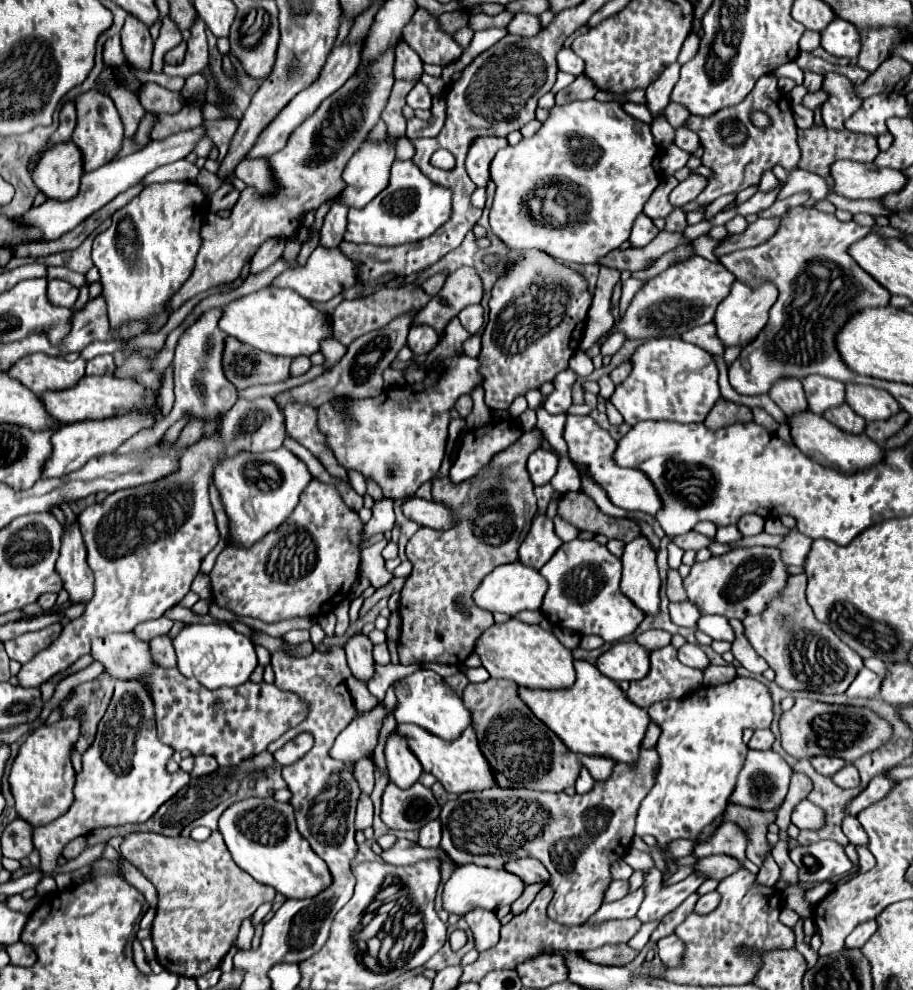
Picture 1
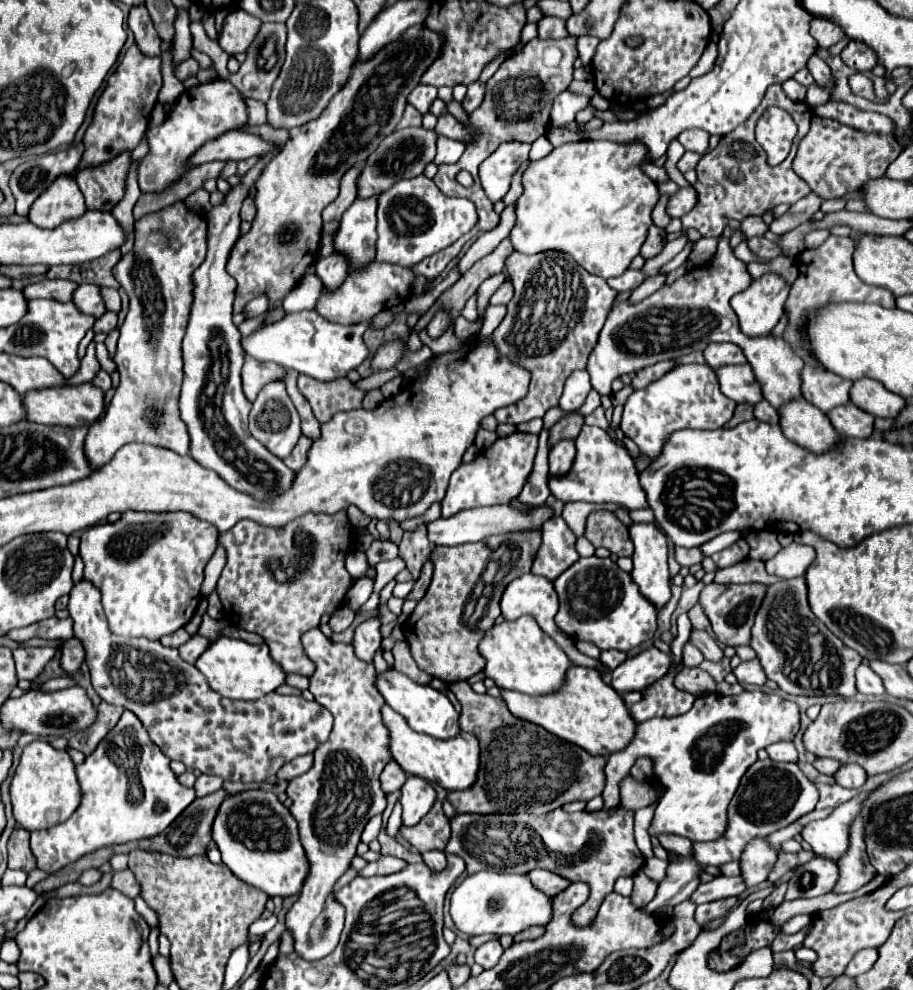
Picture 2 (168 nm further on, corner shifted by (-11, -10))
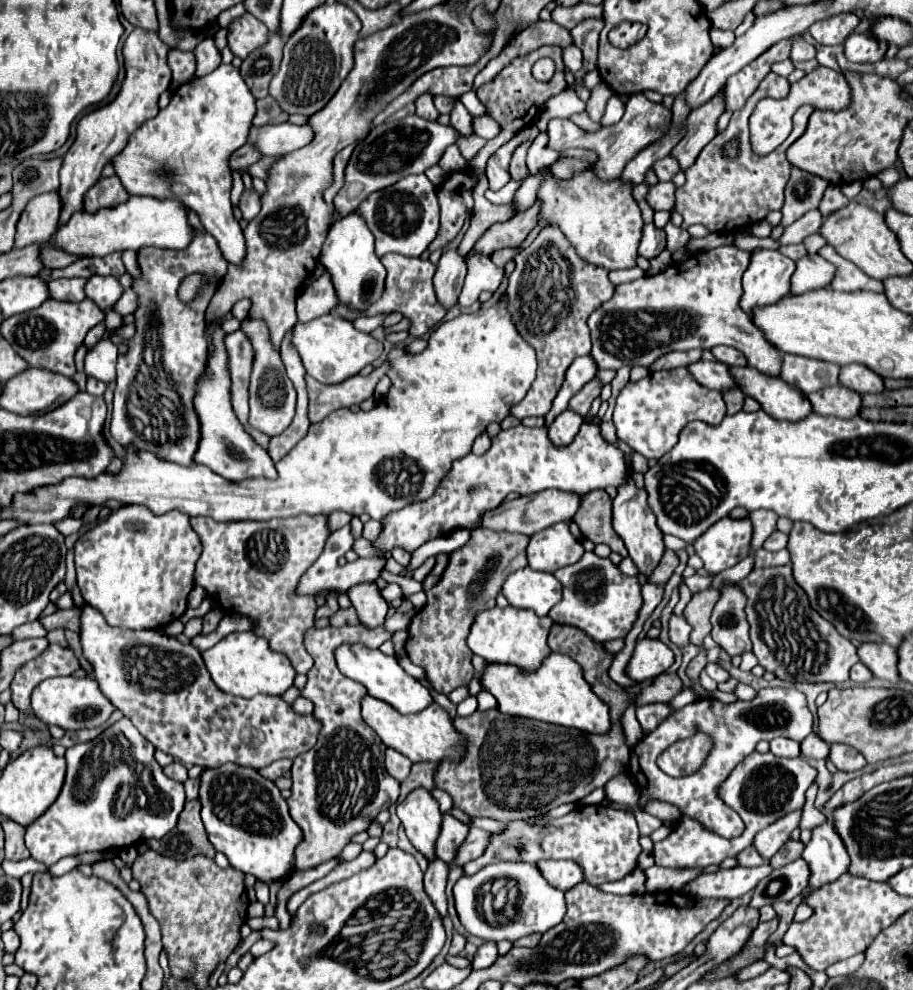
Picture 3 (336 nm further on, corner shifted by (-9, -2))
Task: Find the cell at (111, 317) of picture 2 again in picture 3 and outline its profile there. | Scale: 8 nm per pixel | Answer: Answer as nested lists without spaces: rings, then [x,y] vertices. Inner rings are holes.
[[[102,322],[100,326],[96,326],[96,328],[92,328],[92,330],[88,332],[88,336],[86,336],[86,340],[84,340],[86,350],[92,350],[92,348],[102,340],[102,336],[104,336],[104,322]]]

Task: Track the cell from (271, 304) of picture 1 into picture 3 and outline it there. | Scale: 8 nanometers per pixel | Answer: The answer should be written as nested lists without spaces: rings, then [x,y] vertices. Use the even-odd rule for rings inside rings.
[[[328,314],[328,316],[324,316],[324,318],[316,318],[316,320],[308,322],[308,326],[304,326],[304,324],[298,322],[298,324],[294,326],[292,344],[296,346],[296,350],[298,350],[298,354],[300,354],[302,362],[304,362],[306,372],[308,372],[312,378],[316,378],[318,382],[322,382],[322,384],[340,384],[340,382],[356,376],[364,366],[372,364],[372,362],[382,354],[382,342],[380,342],[380,340],[376,340],[376,338],[370,336],[370,334],[364,334],[364,332],[356,330],[348,320],[344,320],[344,318],[340,318],[340,316],[332,316],[332,314]]]

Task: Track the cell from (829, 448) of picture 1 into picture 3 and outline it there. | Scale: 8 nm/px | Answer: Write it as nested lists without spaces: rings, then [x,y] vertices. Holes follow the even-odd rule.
[[[750,366],[730,368],[736,386],[756,402],[760,402],[762,410],[776,420],[798,422],[800,418],[812,412],[812,406],[796,386],[788,386],[784,380],[762,374]]]

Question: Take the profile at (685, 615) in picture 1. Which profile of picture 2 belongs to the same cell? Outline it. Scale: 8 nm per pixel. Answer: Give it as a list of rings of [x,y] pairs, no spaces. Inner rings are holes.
[[[692,628],[688,642],[694,644],[694,646],[698,646],[698,650],[704,654],[706,660],[718,662],[718,660],[724,656],[722,650],[718,648],[718,644],[712,640],[712,636],[710,636],[706,630],[696,630],[696,628]]]

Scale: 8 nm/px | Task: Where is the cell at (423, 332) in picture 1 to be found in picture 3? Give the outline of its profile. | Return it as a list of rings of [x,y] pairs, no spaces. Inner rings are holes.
[[[458,248],[444,250],[434,274],[434,290],[444,308],[456,306],[456,296],[460,294],[460,286],[464,284],[464,276],[466,262],[464,256],[460,256]]]

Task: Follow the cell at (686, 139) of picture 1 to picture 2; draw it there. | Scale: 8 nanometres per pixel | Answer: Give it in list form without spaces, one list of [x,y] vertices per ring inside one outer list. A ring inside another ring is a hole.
[[[686,152],[682,158],[680,158],[680,162],[678,162],[678,170],[684,174],[684,172],[688,172],[690,168],[694,168],[698,162],[700,162],[700,158],[702,158],[702,154],[696,154],[696,152]]]

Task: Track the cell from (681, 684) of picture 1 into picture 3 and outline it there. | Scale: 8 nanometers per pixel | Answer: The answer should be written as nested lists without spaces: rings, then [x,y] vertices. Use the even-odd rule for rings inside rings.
[[[652,704],[652,706],[636,708],[636,718],[638,718],[640,728],[642,728],[642,738],[646,734],[650,734],[670,714],[672,714],[672,710],[668,708],[668,704]]]

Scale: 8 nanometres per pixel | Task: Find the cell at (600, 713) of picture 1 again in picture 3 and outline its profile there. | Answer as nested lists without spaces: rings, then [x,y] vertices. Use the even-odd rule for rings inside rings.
[[[566,654],[546,656],[534,672],[524,672],[512,664],[486,664],[480,682],[486,692],[496,696],[498,710],[504,714],[578,728],[592,734],[610,730],[610,708],[590,690],[582,676],[582,668]]]

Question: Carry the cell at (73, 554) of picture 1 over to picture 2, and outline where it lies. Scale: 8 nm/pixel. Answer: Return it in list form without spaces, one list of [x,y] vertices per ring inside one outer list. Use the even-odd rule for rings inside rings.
[[[86,578],[74,584],[70,592],[68,612],[74,620],[74,636],[86,642],[86,664],[90,668],[92,686],[100,698],[108,704],[116,704],[132,710],[142,718],[146,730],[150,730],[152,742],[170,758],[186,764],[188,770],[200,770],[202,774],[216,774],[226,782],[264,782],[274,776],[286,762],[296,756],[314,752],[322,742],[328,740],[332,730],[332,714],[318,702],[308,702],[302,696],[280,696],[270,692],[253,701],[233,701],[214,694],[196,666],[184,662],[176,648],[166,648],[160,642],[144,638],[118,638],[112,634],[104,612],[102,612],[102,592]]]

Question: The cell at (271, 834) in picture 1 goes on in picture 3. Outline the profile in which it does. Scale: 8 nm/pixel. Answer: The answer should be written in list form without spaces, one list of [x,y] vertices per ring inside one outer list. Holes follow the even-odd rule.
[[[222,764],[218,768],[202,770],[198,800],[202,804],[202,820],[208,832],[208,840],[212,842],[216,852],[222,852],[230,860],[230,864],[236,870],[252,874],[266,884],[274,880],[284,880],[292,872],[294,850],[302,838],[302,830],[288,814],[288,804],[280,796],[280,790],[276,788],[274,782],[268,782],[254,768],[244,768],[238,764]]]

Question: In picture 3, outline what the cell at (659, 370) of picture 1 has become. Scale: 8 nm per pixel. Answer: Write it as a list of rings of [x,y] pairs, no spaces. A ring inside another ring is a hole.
[[[686,368],[650,372],[638,382],[628,382],[614,408],[614,426],[618,440],[626,442],[646,458],[662,458],[678,442],[678,434],[692,420],[716,426],[726,416],[726,404],[718,390],[702,388]]]

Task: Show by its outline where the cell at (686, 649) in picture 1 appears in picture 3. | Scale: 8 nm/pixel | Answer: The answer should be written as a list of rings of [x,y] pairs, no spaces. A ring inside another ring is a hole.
[[[672,614],[672,618],[670,618],[670,632],[668,632],[670,634],[670,640],[676,646],[684,646],[684,644],[688,644],[690,632],[692,632],[692,628],[690,628],[688,620],[684,616]]]

